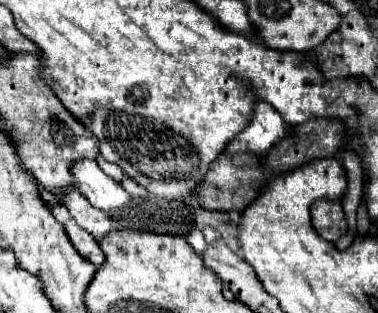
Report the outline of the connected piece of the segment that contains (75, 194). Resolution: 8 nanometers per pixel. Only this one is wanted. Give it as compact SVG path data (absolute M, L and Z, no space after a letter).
M39 187L39 193L41 193L41 199L45 203L61 203L69 209L71 217L83 227L87 229L95 239L103 239L103 235L107 235L107 231L113 231L113 223L115 219L99 209L95 209L87 199L81 197L79 191L75 189L69 189L67 193L61 193L61 195L55 195L51 193L49 189L43 189Z

